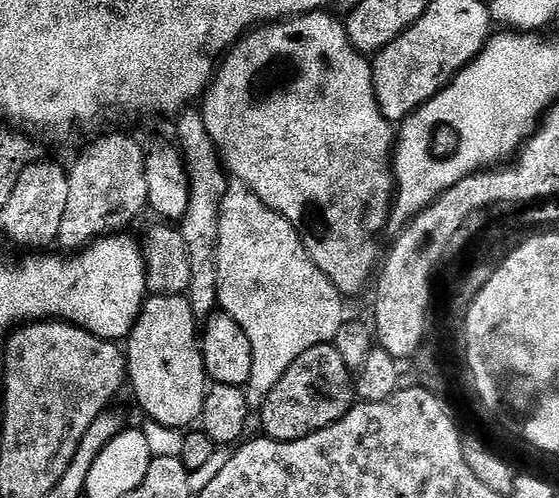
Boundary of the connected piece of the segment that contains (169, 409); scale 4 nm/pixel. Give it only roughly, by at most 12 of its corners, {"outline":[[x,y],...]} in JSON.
{"outline":[[151,294],[125,340],[150,419],[186,429],[209,377],[183,294]]}

